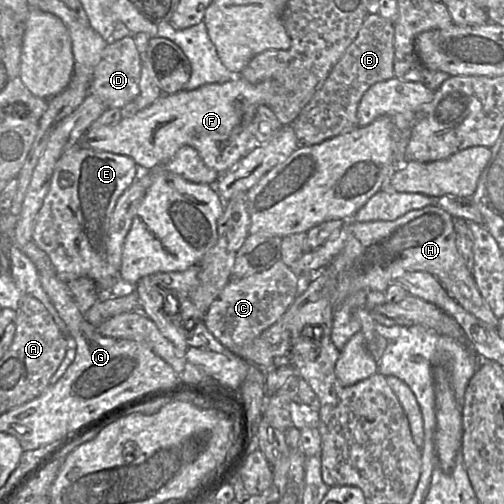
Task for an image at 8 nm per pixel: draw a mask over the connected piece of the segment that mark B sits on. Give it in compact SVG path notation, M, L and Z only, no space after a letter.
M370 13L328 78L293 120L298 148L319 144L358 127L357 109L363 94L373 84L394 77L393 63L394 23Z

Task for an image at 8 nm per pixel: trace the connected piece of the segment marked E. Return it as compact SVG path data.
M78 144L65 151L56 162L49 190L33 224L32 241L49 256L60 280L69 283L79 277L88 277L98 288L98 281L105 277L107 234L112 212L119 196L138 174L139 168L130 157Z

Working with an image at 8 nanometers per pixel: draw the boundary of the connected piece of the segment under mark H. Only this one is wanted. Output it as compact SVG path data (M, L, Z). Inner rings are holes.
M436 205L412 210L393 221L350 221L348 239L342 251L319 271L326 271L334 293L330 296L334 311L350 294L362 291L385 292L394 279L406 272L428 272L466 311L496 328L498 319L477 288L456 245L454 217Z

